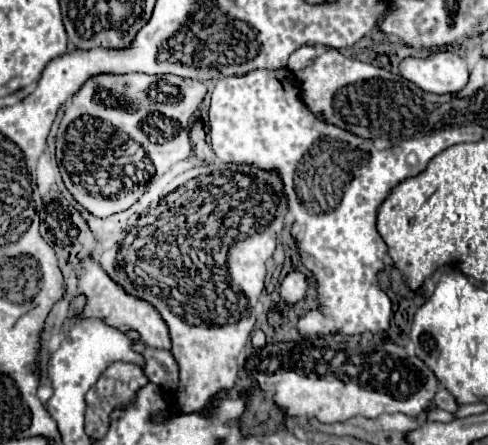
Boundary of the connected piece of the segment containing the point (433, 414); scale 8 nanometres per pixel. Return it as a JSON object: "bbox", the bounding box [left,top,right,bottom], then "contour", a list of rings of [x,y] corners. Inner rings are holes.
{"bbox":[428,406,454,422],"contour":[[[432,406],[432,408],[428,410],[428,420],[434,420],[434,422],[452,422],[452,420],[454,420],[454,414]]]}

